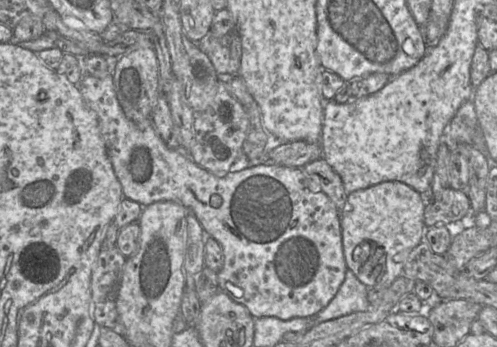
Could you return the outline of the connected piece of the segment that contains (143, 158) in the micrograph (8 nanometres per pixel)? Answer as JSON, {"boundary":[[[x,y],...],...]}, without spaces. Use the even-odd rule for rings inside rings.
{"boundary":[[[112,73],[105,76],[85,75],[81,78],[77,87],[85,105],[96,116],[104,148],[112,170],[121,185],[123,198],[134,200],[143,207],[158,201],[177,202],[194,213],[206,234],[219,242],[224,255],[223,267],[217,273],[218,285],[221,291],[225,292],[225,287],[228,288],[229,282],[235,287],[241,288],[243,290],[242,296],[234,296],[232,299],[245,306],[254,319],[260,317],[276,317],[281,320],[289,320],[295,317],[313,318],[329,304],[343,283],[348,270],[342,244],[341,212],[330,198],[319,187],[314,185],[303,168],[286,167],[273,163],[250,164],[245,169],[229,172],[223,177],[218,177],[196,164],[183,150],[170,149],[156,132],[152,122],[138,125],[131,121],[125,115],[117,99]]]}

